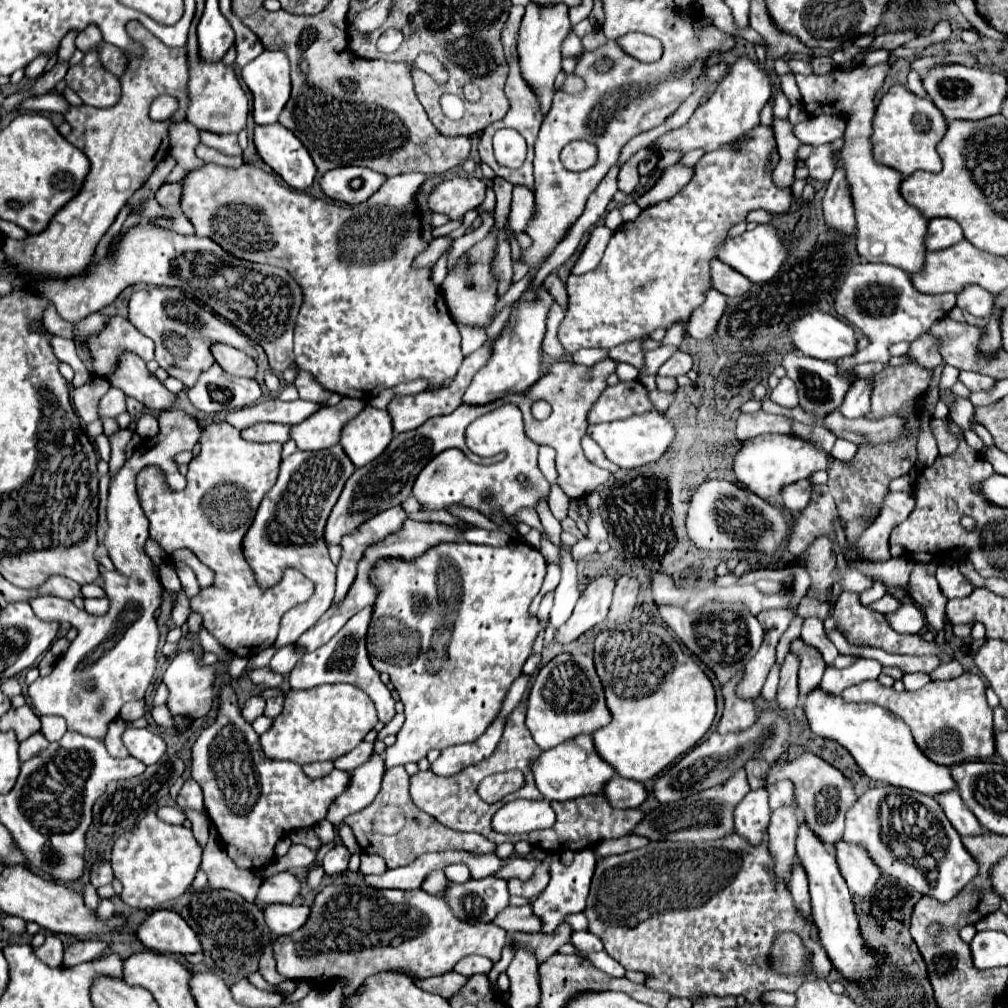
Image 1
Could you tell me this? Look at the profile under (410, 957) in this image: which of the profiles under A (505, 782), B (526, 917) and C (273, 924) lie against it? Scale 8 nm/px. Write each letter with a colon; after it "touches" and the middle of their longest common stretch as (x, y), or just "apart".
A: apart
B: touches (501, 927)
C: touches (298, 928)

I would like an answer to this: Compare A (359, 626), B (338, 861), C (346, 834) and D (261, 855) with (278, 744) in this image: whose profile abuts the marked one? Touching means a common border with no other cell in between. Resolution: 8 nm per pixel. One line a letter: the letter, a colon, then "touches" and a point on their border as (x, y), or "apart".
A: touches (348, 683)
B: apart
C: apart
D: touches (275, 758)

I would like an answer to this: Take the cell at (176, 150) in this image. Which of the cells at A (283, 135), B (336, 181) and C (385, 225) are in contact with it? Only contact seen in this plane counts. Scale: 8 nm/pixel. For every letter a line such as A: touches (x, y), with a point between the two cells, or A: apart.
A: apart
B: apart
C: touches (192, 170)

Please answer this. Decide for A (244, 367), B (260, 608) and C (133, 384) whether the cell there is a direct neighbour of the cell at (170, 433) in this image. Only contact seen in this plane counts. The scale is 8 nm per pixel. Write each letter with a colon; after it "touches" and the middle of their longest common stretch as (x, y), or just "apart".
A: apart
B: touches (166, 483)
C: touches (166, 410)

